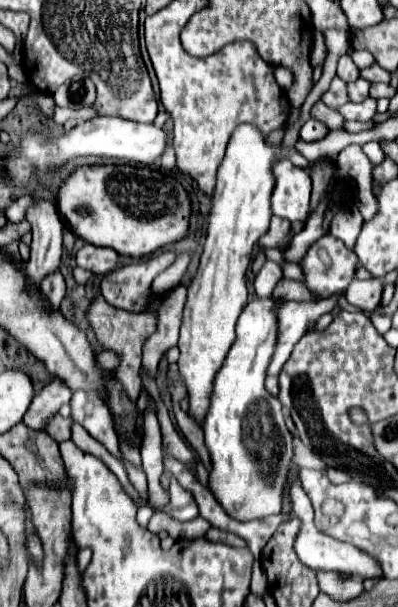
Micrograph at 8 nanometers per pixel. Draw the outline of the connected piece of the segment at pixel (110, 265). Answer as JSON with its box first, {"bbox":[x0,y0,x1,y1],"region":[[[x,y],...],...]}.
{"bbox":[75,243,117,275],"region":[[[85,243],[85,247],[81,247],[75,255],[77,265],[81,265],[83,269],[93,271],[95,275],[107,275],[111,271],[115,271],[117,265],[117,253],[113,249],[107,247],[95,247],[91,243]]]}

